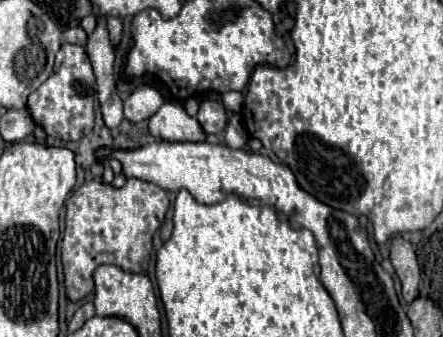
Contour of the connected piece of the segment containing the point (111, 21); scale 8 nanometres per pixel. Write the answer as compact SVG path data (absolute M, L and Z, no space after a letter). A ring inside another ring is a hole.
M109 16L107 18L107 28L109 28L109 34L111 34L111 42L113 44L119 44L119 38L121 38L121 30L123 30L123 24L119 18L113 18Z

